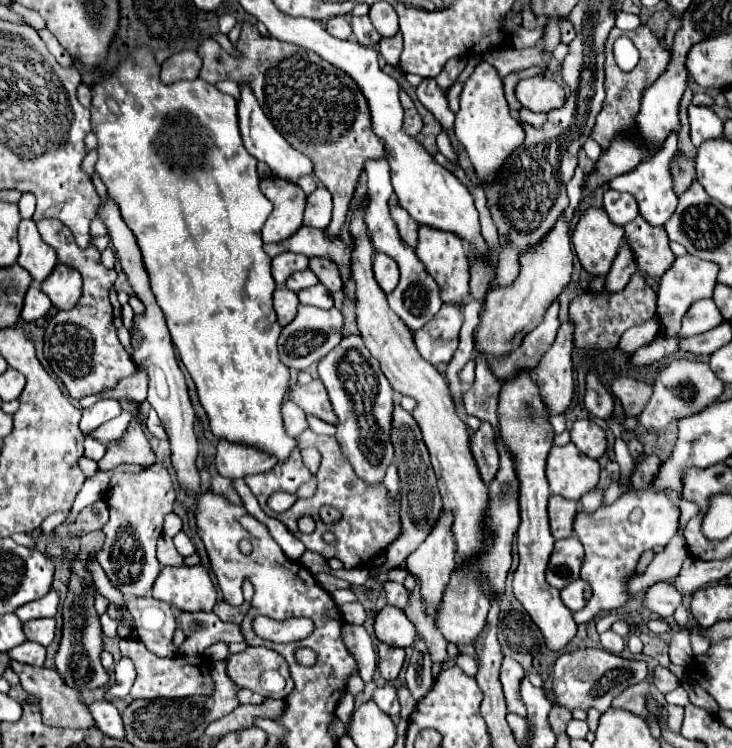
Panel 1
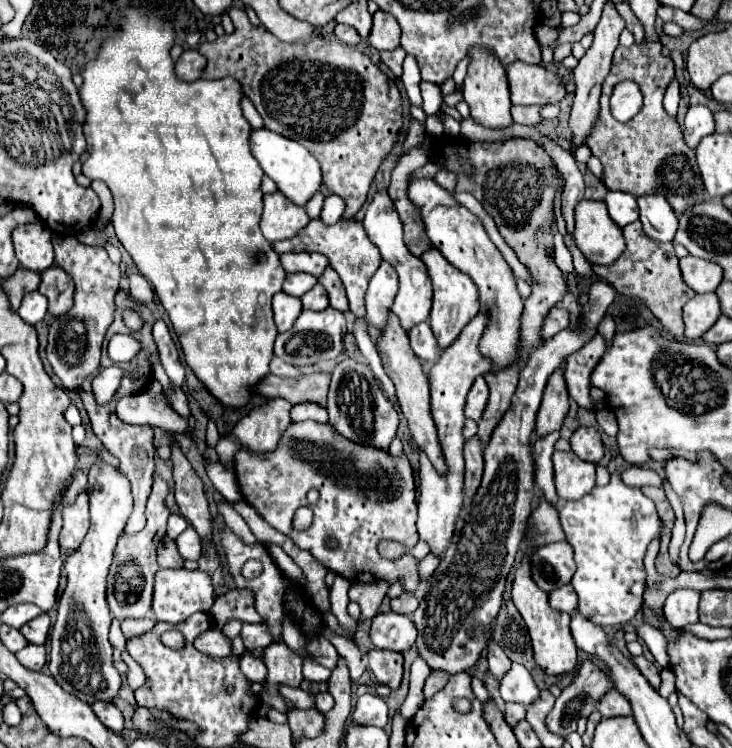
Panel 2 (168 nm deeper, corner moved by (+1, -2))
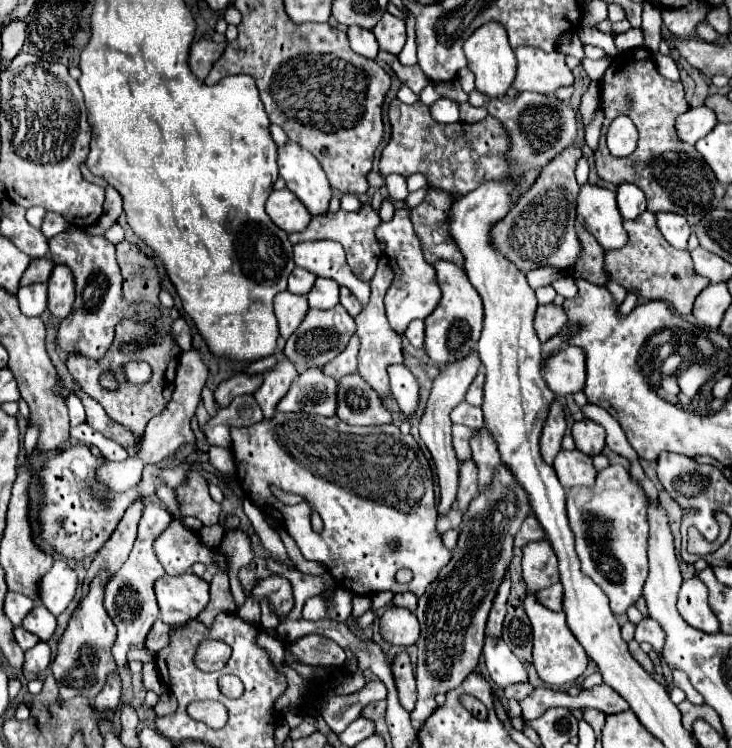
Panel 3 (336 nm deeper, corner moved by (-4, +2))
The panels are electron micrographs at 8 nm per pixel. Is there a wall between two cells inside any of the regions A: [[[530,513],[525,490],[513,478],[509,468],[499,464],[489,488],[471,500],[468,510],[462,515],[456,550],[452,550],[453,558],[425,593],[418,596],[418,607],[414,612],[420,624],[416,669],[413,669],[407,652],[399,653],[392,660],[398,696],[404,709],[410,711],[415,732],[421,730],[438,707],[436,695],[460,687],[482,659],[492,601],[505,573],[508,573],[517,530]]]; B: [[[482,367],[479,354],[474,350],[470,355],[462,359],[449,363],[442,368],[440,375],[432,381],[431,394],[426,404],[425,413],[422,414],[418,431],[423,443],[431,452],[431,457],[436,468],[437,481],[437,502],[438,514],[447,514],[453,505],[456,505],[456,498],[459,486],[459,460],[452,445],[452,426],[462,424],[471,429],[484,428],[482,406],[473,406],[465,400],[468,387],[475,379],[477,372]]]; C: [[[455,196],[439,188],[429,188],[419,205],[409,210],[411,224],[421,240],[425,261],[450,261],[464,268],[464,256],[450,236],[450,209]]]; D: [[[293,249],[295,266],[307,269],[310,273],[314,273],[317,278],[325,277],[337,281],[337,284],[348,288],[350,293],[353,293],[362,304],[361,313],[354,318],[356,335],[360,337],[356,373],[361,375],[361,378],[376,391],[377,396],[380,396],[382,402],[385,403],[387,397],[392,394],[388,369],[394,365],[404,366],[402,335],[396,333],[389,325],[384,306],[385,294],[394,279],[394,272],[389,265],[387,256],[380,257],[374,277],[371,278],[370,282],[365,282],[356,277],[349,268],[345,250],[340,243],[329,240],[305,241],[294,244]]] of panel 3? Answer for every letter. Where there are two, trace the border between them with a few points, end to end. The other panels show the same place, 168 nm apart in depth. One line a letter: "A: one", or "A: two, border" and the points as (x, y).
A: two, border (414, 670), (417, 696), (412, 711)
B: two, border (464, 400), (461, 400), (449, 413), (449, 418), (454, 423)
C: one
D: two, border (369, 282), (368, 303), (363, 307)

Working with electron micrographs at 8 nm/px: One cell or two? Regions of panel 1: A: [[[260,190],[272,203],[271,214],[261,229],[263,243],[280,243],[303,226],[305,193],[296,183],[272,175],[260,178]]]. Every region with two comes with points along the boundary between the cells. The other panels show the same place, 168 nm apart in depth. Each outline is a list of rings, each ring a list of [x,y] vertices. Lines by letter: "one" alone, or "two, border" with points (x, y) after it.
A: one

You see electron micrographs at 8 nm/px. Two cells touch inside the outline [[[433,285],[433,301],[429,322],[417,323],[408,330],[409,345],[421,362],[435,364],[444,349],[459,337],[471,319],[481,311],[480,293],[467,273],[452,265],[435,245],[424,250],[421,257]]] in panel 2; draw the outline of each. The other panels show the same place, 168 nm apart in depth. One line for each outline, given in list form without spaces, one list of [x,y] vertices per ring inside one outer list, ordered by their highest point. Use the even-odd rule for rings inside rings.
[[[431,244],[427,250],[424,250],[419,259],[426,265],[433,285],[429,324],[432,326],[432,332],[436,335],[438,345],[444,350],[459,337],[466,324],[481,311],[480,293],[469,275],[452,265],[435,245]]]
[[[429,322],[417,323],[408,330],[409,345],[412,352],[417,355],[421,362],[431,362],[435,364],[440,354],[442,354],[442,348],[438,345],[438,341],[434,332],[432,332],[432,326]]]

